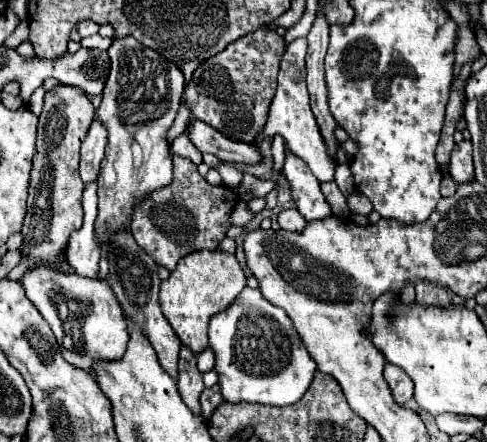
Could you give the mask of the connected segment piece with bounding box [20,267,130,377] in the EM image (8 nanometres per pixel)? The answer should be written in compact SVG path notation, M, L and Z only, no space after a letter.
M38 267L24 273L20 283L26 289L26 297L44 315L44 321L54 331L62 357L70 365L96 377L92 367L94 363L122 359L130 341L128 321L108 281L86 279L76 273L58 273L50 267Z

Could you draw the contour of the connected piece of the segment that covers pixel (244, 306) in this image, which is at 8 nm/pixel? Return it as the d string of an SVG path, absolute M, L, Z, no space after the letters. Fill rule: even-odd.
M244 287L224 311L212 315L208 327L210 349L214 351L218 385L228 403L260 403L286 407L294 405L310 387L316 363L302 345L286 313L268 303L258 289Z

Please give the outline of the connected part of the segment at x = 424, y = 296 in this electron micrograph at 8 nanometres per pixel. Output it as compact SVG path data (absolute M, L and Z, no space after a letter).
M418 281L416 283L416 299L420 303L426 305L448 305L448 303L456 303L456 305L464 305L464 299L454 295L450 289L446 287L438 287L436 283L426 283L426 281Z

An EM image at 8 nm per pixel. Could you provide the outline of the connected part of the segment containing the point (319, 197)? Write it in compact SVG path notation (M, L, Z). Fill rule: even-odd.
M286 151L286 161L282 171L288 179L296 209L306 221L318 221L332 215L332 207L320 189L320 181L312 175L312 171L306 167L302 159Z

